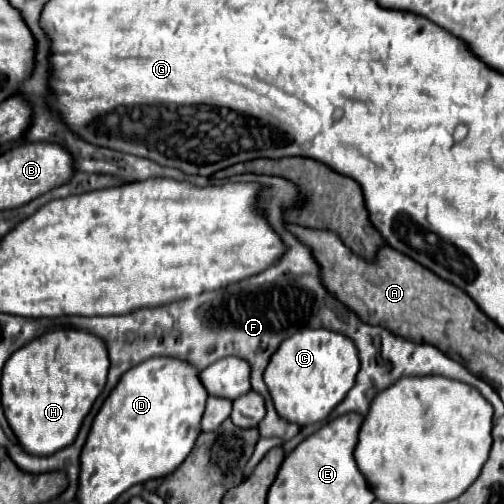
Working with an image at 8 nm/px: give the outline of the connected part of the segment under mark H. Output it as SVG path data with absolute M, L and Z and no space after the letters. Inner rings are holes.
M73 327L53 329L17 349L5 363L1 403L9 427L29 455L53 455L71 445L85 415L105 387L109 355L105 343Z

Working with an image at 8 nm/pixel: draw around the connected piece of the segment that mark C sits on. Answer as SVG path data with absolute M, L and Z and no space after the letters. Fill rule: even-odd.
M303 329L285 339L271 355L263 379L277 413L285 421L303 427L327 419L353 387L357 371L359 357L349 337L329 329Z

